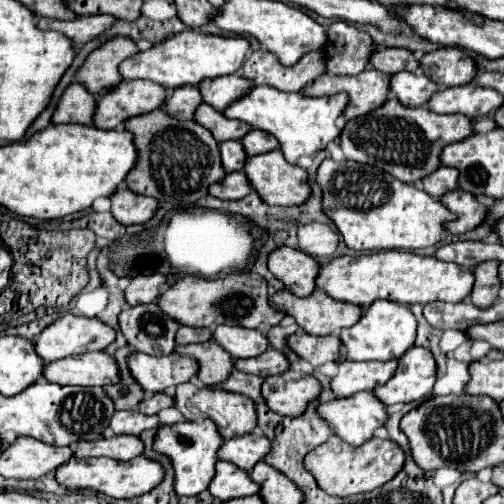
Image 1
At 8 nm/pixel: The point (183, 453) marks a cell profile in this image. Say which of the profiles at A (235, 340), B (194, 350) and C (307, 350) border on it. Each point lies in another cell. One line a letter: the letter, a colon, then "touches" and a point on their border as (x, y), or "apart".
A: apart
B: apart
C: apart

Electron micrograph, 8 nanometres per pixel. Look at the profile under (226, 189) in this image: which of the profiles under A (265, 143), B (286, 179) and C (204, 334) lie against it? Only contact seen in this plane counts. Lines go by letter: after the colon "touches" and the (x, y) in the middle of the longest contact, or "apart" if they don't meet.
A: apart
B: touches (248, 179)
C: apart

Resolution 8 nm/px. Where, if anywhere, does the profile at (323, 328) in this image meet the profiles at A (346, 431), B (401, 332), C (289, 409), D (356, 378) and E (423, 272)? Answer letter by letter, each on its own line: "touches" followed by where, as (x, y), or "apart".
A: apart
B: touches (354, 323)
C: apart
D: apart
E: touches (338, 299)

